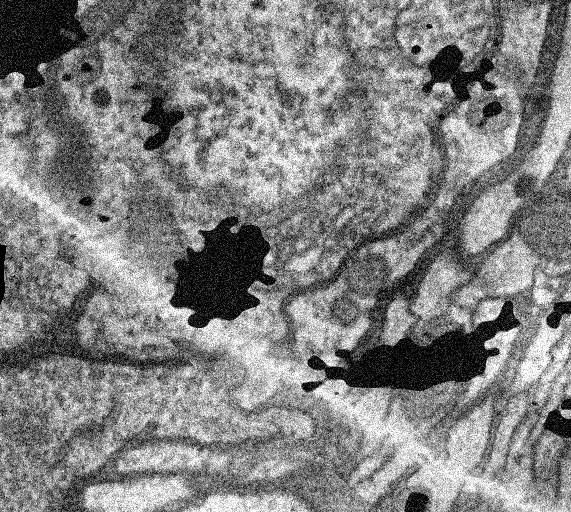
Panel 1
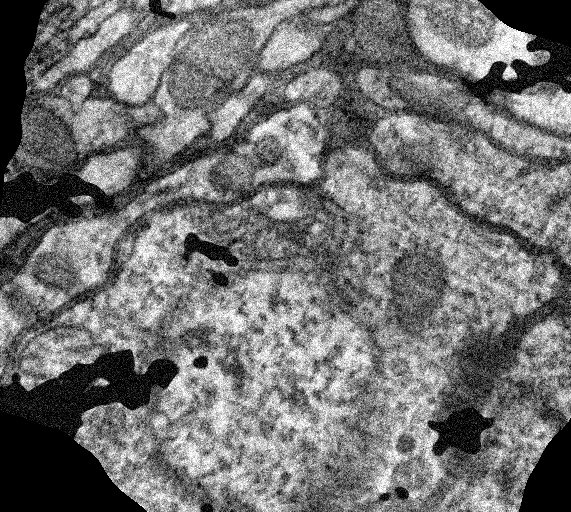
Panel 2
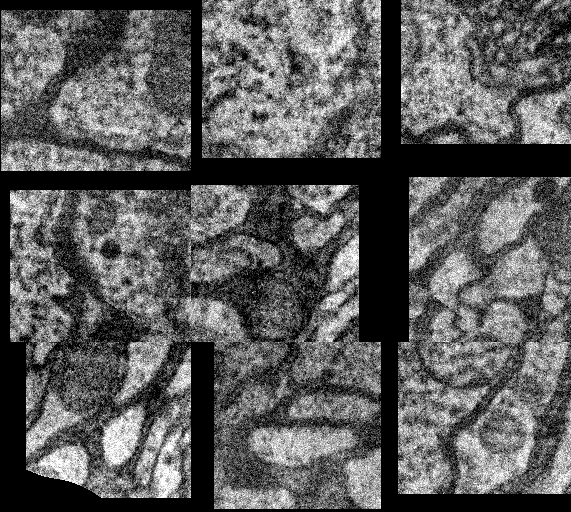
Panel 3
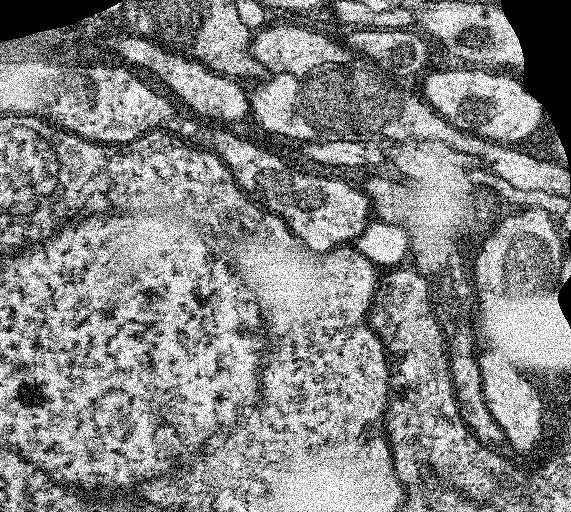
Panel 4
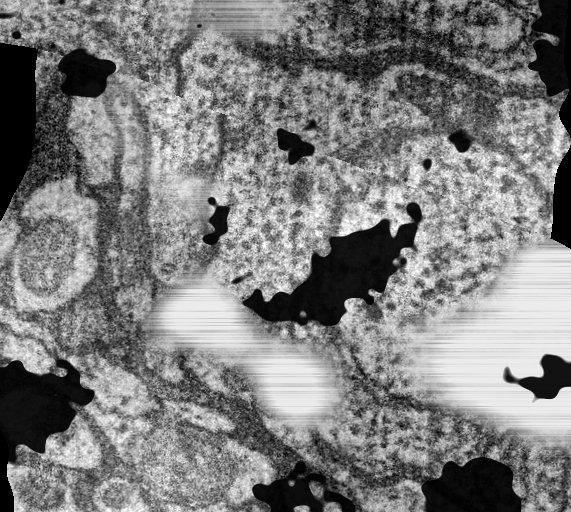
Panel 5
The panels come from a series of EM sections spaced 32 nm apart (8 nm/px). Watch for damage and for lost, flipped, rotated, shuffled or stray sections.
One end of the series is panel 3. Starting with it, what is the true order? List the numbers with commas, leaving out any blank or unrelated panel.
3, 1, 2, 5, 4

